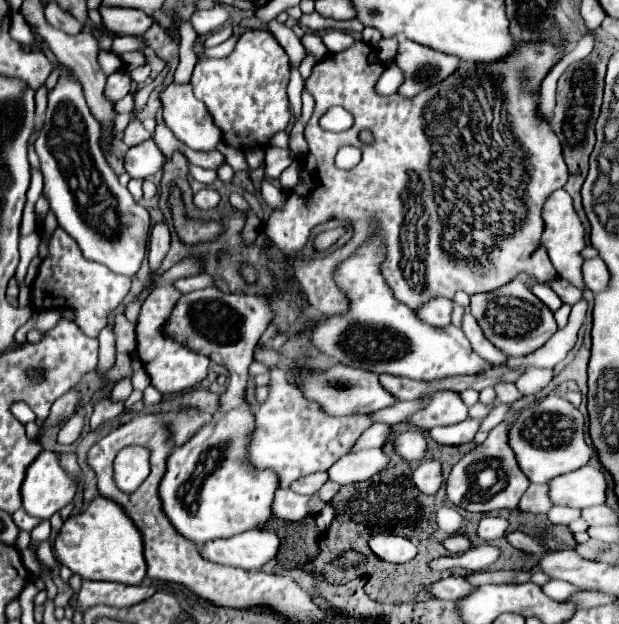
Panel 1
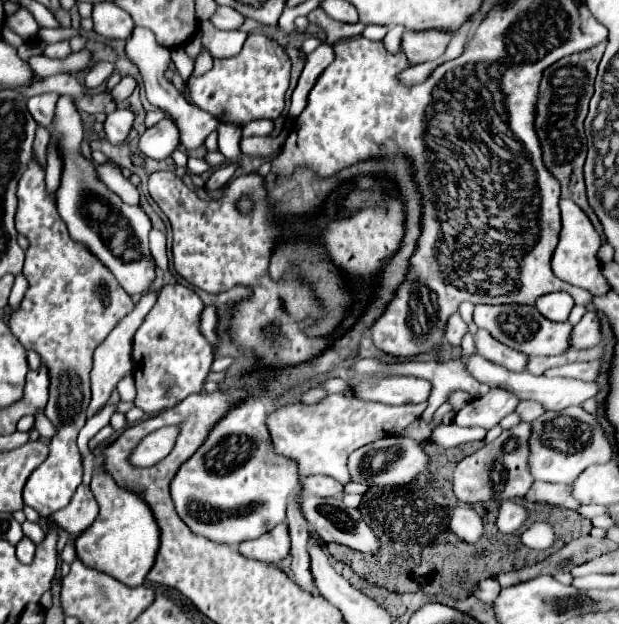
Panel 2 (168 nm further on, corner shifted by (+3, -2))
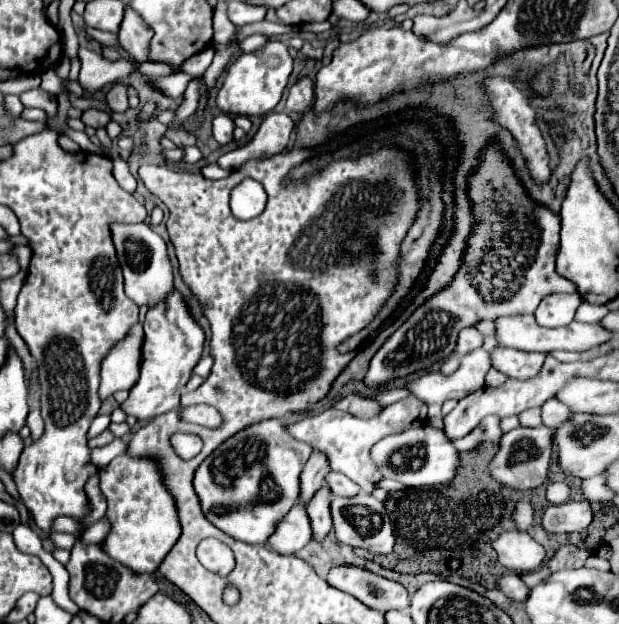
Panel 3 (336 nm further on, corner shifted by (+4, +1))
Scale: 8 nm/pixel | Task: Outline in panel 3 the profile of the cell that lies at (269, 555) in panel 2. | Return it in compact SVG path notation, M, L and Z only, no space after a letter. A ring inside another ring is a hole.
M296 504L288 512L288 516L278 524L268 544L280 554L294 554L302 550L310 540L312 540L312 526L308 520L306 506Z

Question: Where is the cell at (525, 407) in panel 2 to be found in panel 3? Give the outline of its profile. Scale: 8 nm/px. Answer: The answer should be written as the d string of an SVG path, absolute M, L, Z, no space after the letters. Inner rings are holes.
M548 400L542 406L542 420L548 428L560 428L560 424L566 424L574 412L560 400Z

